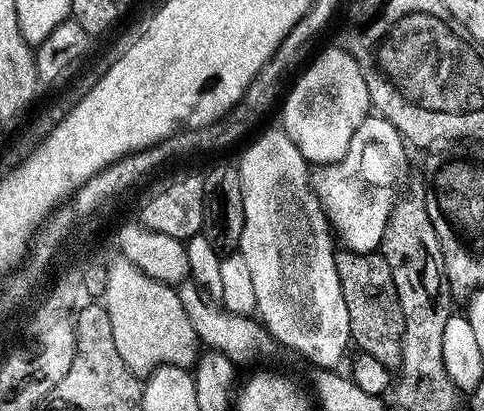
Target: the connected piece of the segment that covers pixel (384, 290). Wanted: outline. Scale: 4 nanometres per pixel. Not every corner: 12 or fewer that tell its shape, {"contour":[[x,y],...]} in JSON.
{"contour":[[335,250],[351,340],[403,362],[404,313],[379,251]]}

